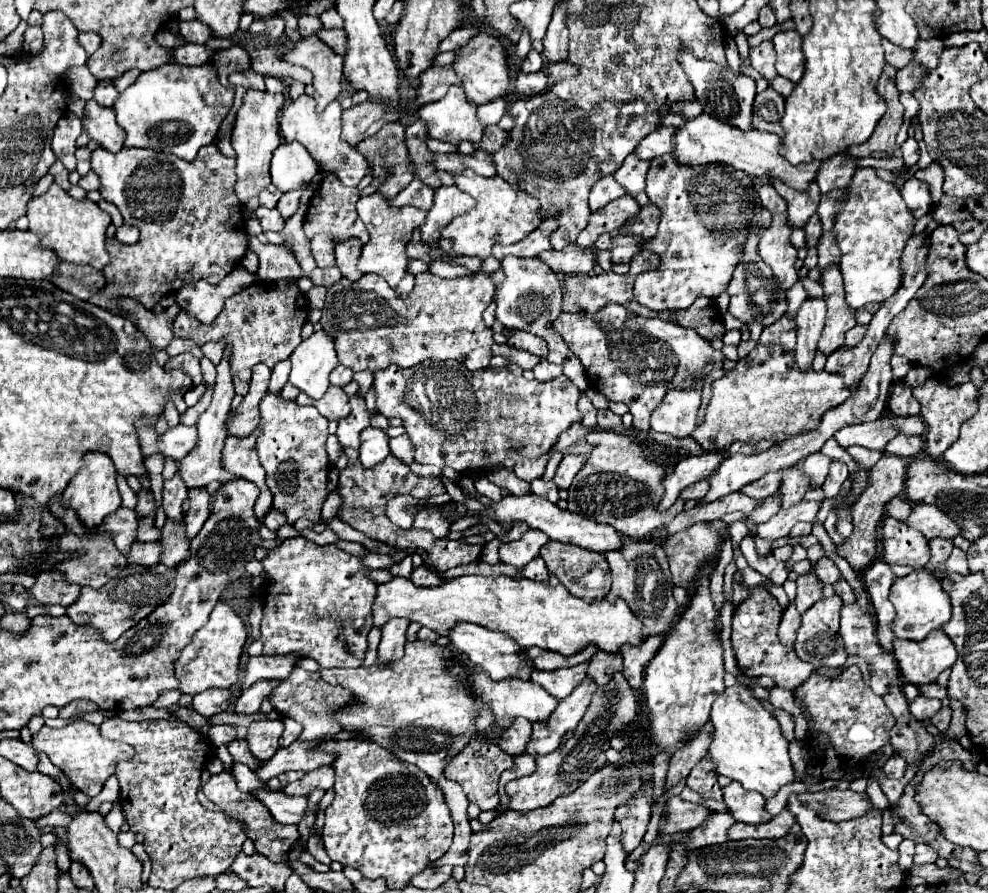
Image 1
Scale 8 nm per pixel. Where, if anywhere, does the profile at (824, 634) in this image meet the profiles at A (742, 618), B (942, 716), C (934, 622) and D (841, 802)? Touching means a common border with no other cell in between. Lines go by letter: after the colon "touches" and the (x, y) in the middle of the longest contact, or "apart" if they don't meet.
A: touches (802, 659)
B: apart
C: apart
D: apart

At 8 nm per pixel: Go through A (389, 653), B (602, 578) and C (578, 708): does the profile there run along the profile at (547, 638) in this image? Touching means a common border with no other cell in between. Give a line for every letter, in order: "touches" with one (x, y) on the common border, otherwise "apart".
A: touches (397, 616)
B: touches (577, 595)
C: apart

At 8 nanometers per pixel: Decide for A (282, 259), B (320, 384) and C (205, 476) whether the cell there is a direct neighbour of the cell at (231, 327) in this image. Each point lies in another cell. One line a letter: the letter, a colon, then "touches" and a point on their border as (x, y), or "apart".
A: touches (277, 279)
B: touches (294, 348)
C: touches (230, 370)

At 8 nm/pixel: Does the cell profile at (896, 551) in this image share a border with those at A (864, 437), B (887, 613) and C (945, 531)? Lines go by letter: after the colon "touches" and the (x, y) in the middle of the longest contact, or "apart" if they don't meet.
A: apart
B: touches (884, 560)
C: touches (915, 529)

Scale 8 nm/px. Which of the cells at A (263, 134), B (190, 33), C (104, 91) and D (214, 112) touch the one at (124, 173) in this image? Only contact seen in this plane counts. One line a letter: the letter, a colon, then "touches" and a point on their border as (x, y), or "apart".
A: touches (235, 183)
B: apart
C: apart
D: touches (170, 153)

